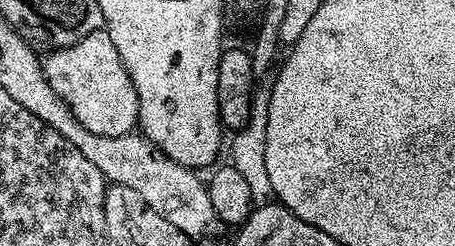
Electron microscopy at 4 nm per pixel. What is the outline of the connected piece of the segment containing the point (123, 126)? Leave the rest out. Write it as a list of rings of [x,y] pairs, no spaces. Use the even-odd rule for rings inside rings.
[[[104,28],[97,29],[91,35],[87,35],[82,41],[75,43],[74,45],[65,48],[54,48],[49,54],[51,54],[50,57],[47,59],[45,57],[43,61],[47,83],[54,88],[55,95],[59,95],[59,98],[63,99],[63,103],[65,103],[69,110],[73,112],[75,119],[79,119],[79,123],[83,123],[83,127],[87,131],[91,131],[91,135],[118,137],[119,135],[127,135],[128,133],[134,132],[134,130],[138,128],[137,116],[139,115],[139,99],[137,98],[137,92],[131,83],[127,67],[123,67],[123,59],[119,59],[119,51],[115,51],[115,43],[111,43],[111,35],[105,32]]]

